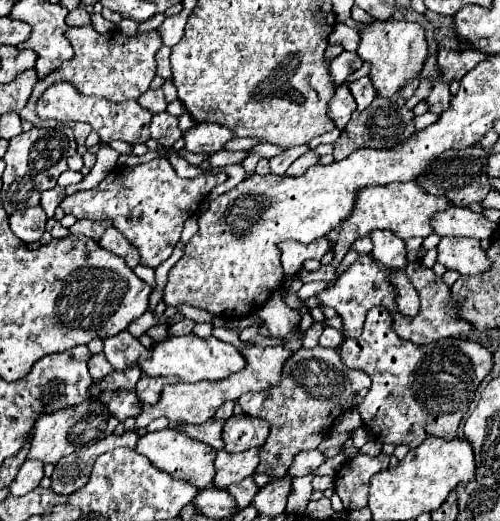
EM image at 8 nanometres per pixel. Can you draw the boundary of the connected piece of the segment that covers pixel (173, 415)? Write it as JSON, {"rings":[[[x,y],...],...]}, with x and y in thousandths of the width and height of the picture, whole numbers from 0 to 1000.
{"rings":[[[564,662],[552,666],[500,666],[500,693],[492,701],[488,712],[468,716],[452,727],[440,731],[396,731],[396,735],[356,735],[356,739],[332,739],[324,747],[320,770],[312,777],[284,777],[284,793],[272,800],[272,820],[268,823],[284,823],[296,820],[300,808],[316,804],[316,800],[332,800],[340,812],[360,812],[360,808],[376,808],[376,812],[412,812],[416,804],[428,800],[432,785],[456,770],[456,766],[476,766],[484,754],[496,750],[524,750],[536,739],[556,735],[556,720],[564,708],[568,689],[580,685],[580,674],[568,670]]]}

